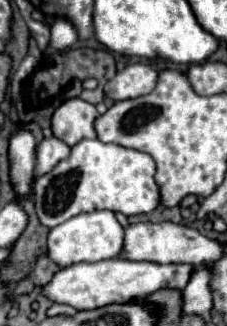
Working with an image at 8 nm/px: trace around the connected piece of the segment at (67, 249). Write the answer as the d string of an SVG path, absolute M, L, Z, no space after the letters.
M93 211L71 217L69 221L53 227L47 237L47 255L59 267L69 267L81 261L103 261L117 257L123 247L123 227L119 225L115 213L111 211Z

